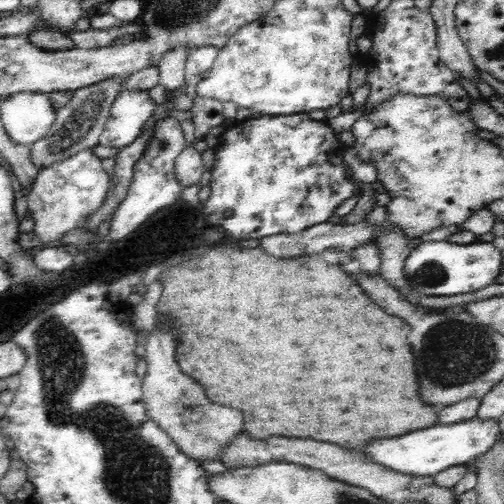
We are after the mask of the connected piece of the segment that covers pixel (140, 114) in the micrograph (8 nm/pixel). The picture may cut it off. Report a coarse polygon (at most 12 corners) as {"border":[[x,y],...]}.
{"border":[[148,91],[121,92],[98,144],[130,146],[153,115]]}

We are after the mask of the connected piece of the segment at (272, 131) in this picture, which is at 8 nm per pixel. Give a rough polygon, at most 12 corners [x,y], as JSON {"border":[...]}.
{"border":[[308,114],[237,121],[206,221],[230,238],[328,222],[357,187]]}

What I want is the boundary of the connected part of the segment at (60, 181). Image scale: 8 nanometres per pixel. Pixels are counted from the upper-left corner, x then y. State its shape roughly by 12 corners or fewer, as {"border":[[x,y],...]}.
{"border":[[88,148],[37,172],[26,197],[41,241],[102,206],[110,177]]}

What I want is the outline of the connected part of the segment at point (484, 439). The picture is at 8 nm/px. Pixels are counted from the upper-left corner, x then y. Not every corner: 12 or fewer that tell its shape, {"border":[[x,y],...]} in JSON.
{"border":[[500,419],[436,423],[364,456],[414,476],[469,465],[502,438]]}

